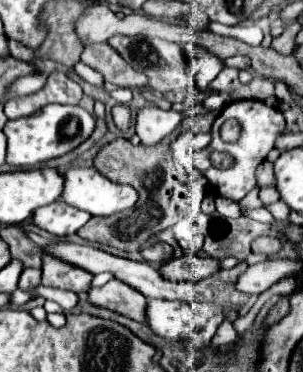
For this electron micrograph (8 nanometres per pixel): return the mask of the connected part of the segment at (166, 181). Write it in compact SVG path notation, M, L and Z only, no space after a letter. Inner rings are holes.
M172 136L160 140L154 146L142 146L142 144L134 146L126 138L116 138L114 142L100 148L100 152L94 158L94 168L116 184L134 186L140 194L140 200L130 210L124 210L112 216L92 216L90 222L86 222L82 230L78 230L78 236L92 242L108 244L126 252L136 252L152 236L176 224L176 194L188 194L188 190L204 190L202 188L204 184L176 170L172 154L170 154L170 142L172 142Z

